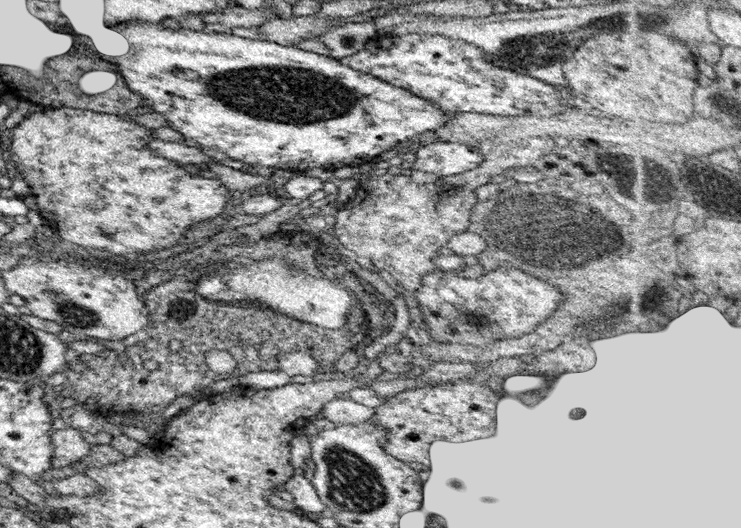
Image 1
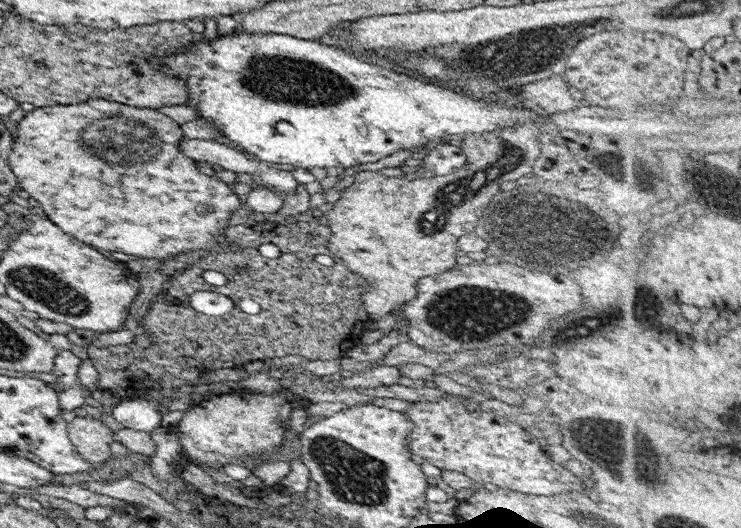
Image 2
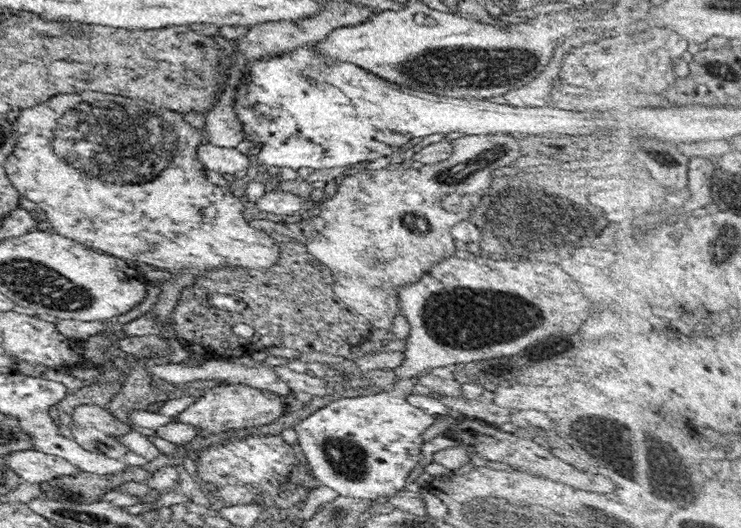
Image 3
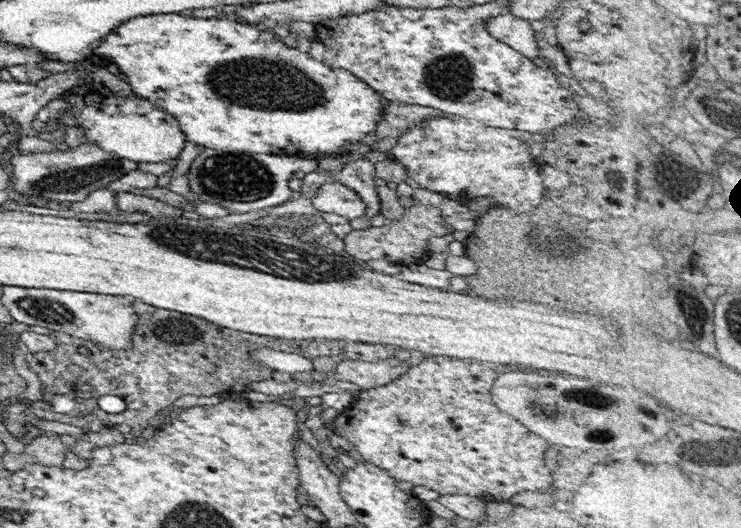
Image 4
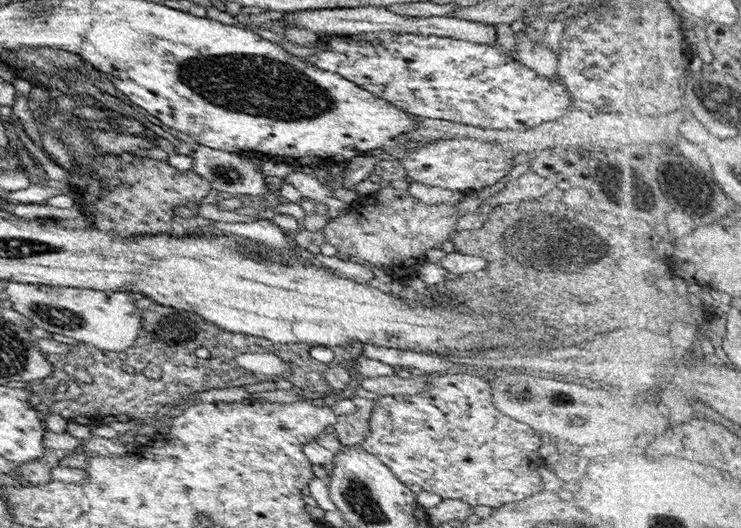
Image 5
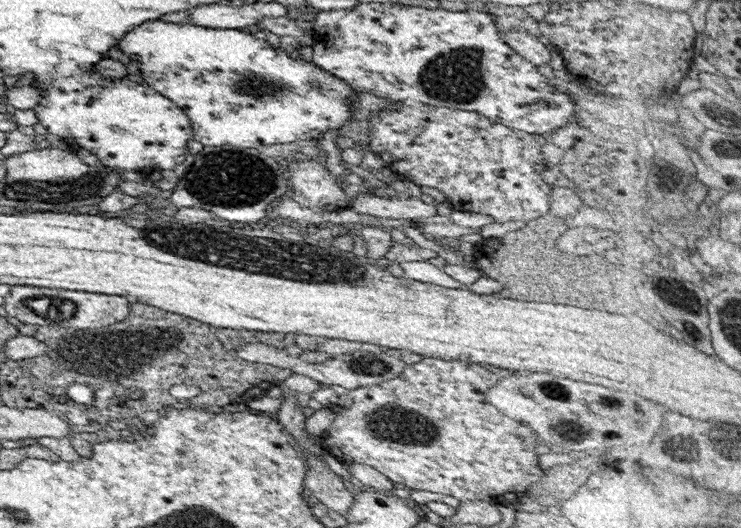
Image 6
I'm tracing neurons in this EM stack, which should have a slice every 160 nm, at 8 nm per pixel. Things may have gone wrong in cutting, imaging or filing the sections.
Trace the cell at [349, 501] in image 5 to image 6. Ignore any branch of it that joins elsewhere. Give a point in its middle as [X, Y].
[377, 518]

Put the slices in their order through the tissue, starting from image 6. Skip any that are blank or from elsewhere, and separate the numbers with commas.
6, 4, 5, 1, 2, 3

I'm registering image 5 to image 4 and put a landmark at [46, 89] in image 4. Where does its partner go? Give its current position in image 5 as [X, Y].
[24, 73]

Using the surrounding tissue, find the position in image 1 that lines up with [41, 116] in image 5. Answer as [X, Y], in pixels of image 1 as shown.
[41, 129]

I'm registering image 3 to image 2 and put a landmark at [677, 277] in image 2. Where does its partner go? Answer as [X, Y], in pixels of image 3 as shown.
[671, 274]

